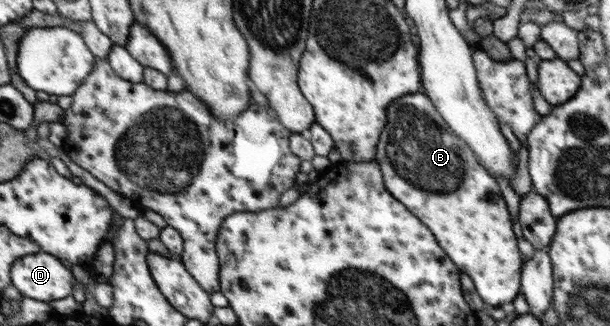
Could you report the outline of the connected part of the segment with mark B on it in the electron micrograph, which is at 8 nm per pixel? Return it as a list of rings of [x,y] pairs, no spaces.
[[[422,91],[396,99],[386,115],[388,123],[374,161],[381,167],[387,191],[428,226],[448,257],[462,267],[462,274],[472,277],[487,309],[513,302],[521,292],[523,261],[496,178],[481,166]]]

